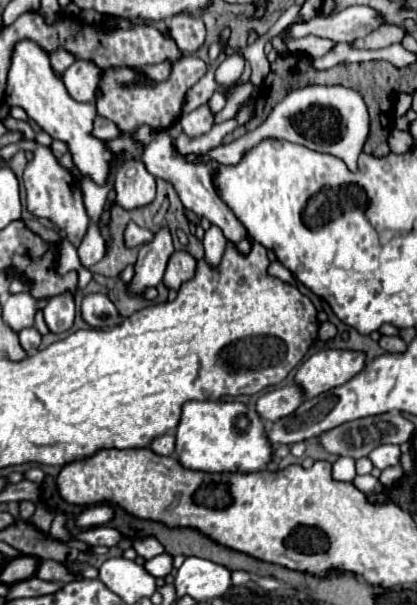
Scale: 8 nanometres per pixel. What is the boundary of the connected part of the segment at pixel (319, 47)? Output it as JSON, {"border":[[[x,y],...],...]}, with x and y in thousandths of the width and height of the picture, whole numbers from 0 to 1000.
{"border":[[[736,60],[736,63],[717,63],[717,66],[683,63],[683,69],[688,69],[698,89],[731,89],[741,96],[770,96],[803,76],[799,66],[755,63],[755,60]]]}

